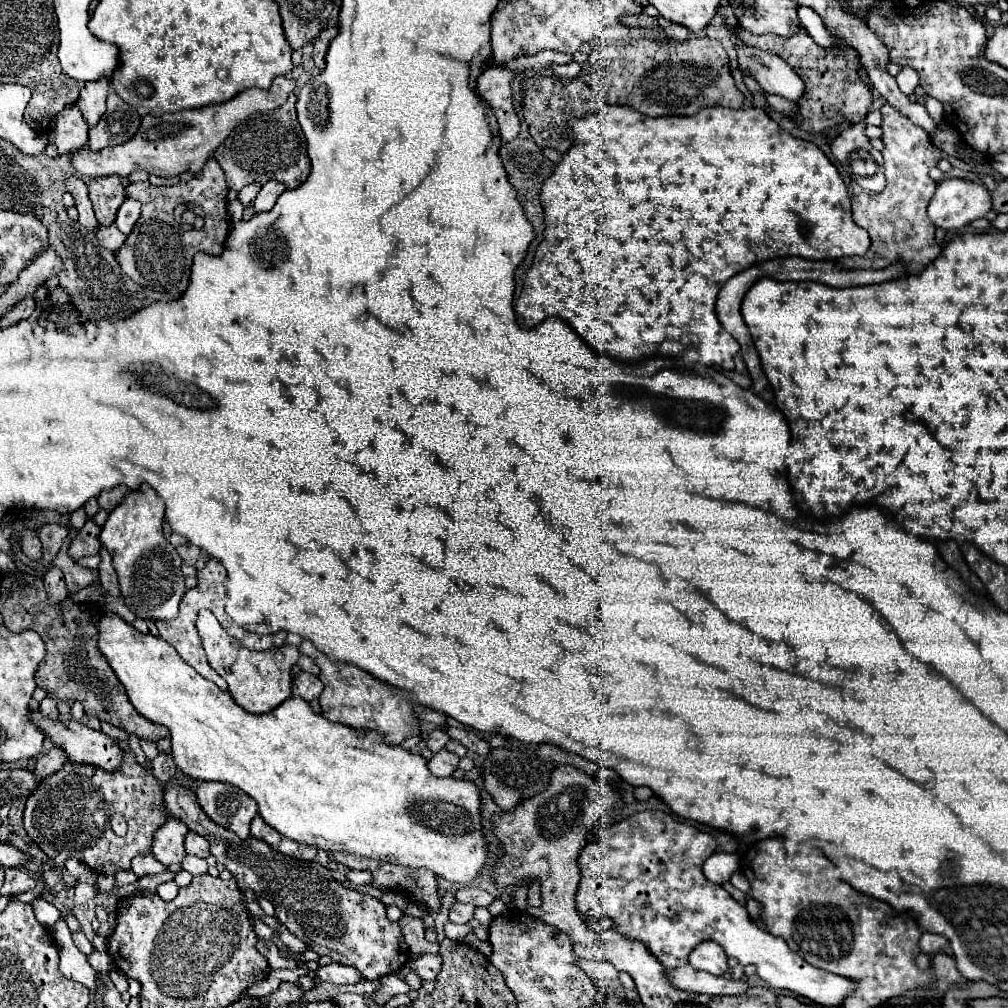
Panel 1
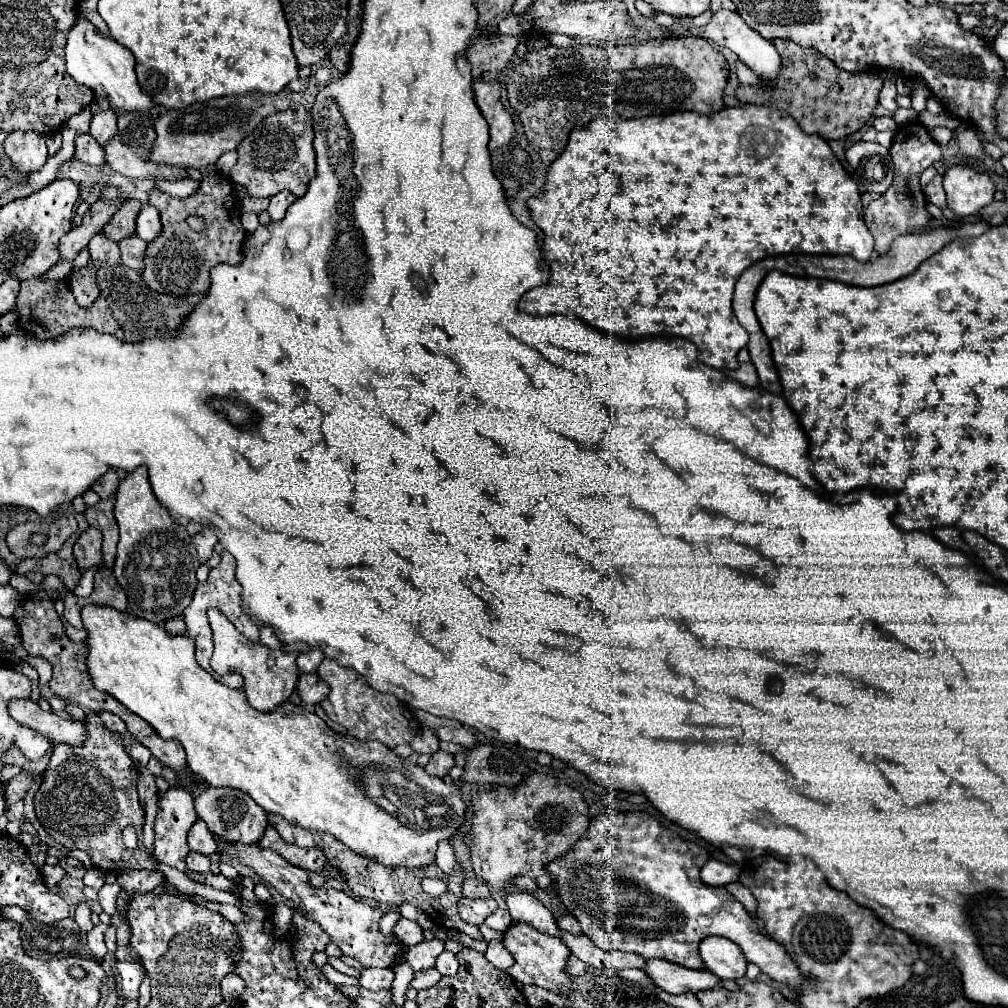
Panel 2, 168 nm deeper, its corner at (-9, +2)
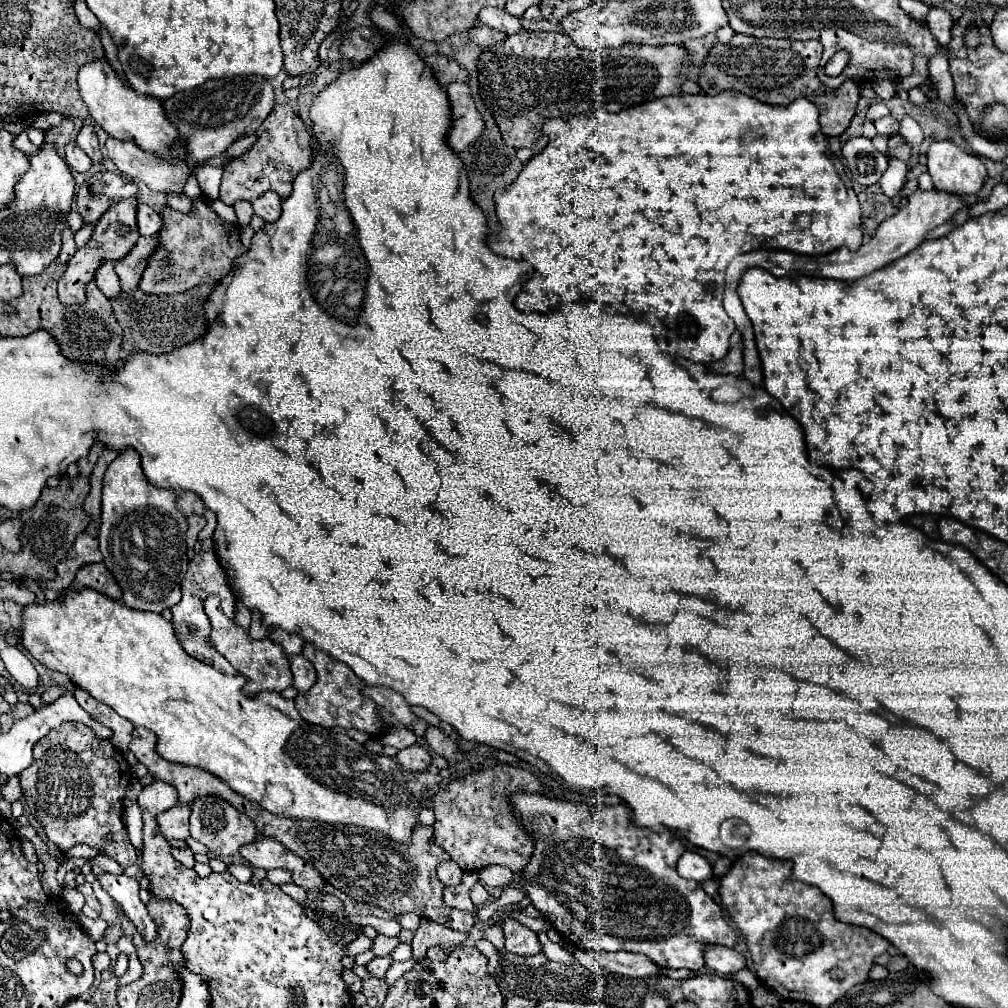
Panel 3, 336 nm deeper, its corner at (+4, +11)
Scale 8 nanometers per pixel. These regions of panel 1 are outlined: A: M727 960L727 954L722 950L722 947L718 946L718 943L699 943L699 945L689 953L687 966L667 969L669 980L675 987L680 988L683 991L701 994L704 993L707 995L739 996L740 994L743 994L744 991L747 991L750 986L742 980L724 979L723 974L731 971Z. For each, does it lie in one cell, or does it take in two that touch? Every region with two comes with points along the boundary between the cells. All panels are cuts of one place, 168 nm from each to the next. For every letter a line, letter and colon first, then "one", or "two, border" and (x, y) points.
A: two, border (688, 965), (705, 970), (722, 976)

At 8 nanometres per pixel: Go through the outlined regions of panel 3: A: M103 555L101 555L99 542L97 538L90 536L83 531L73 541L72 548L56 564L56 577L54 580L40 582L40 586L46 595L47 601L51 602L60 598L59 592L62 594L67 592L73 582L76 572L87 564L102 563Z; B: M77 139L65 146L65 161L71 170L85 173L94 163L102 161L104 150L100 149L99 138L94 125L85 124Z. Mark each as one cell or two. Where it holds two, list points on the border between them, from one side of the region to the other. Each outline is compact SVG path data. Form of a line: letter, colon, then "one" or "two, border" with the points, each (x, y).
A: one
B: two, border (73, 141), (84, 152), (93, 163)

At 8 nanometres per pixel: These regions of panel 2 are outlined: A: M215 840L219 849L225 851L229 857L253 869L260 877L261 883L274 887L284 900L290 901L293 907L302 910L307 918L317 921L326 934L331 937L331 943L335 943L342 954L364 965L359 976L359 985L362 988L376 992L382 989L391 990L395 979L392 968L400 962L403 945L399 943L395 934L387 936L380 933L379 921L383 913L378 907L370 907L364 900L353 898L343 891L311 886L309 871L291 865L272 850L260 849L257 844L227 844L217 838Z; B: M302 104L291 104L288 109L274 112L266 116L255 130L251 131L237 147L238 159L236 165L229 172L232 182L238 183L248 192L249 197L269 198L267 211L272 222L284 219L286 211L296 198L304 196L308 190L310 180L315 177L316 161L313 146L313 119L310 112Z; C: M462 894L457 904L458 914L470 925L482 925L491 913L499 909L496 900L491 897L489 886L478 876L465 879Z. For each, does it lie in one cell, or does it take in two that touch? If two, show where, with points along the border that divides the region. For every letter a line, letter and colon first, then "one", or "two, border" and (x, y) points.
A: two, border (364, 968), (387, 966), (391, 968)
B: two, border (297, 197), (284, 189), (269, 198)
C: two, border (463, 896), (470, 898), (490, 897)

